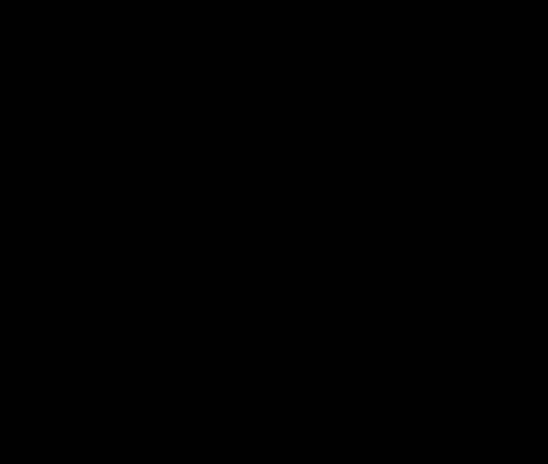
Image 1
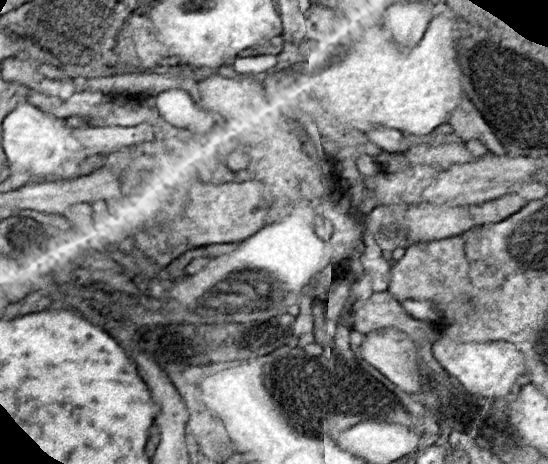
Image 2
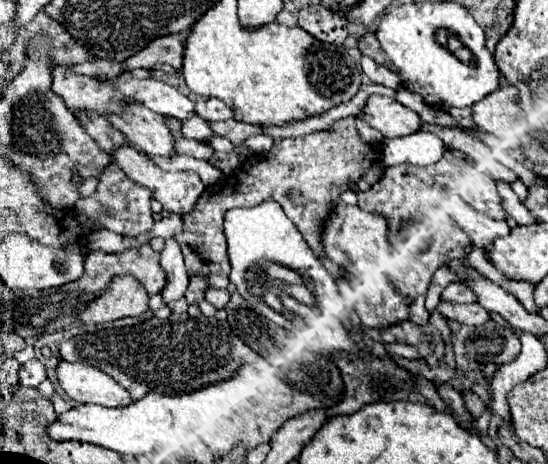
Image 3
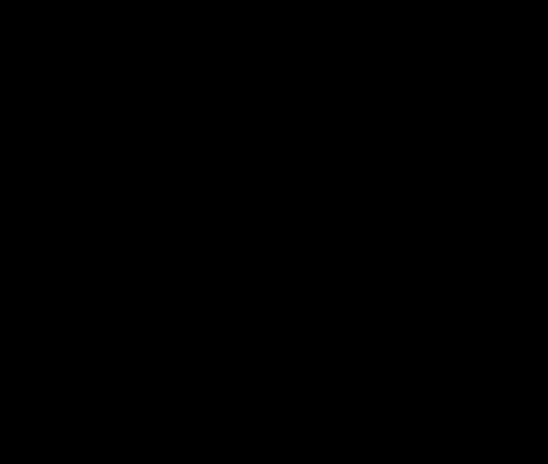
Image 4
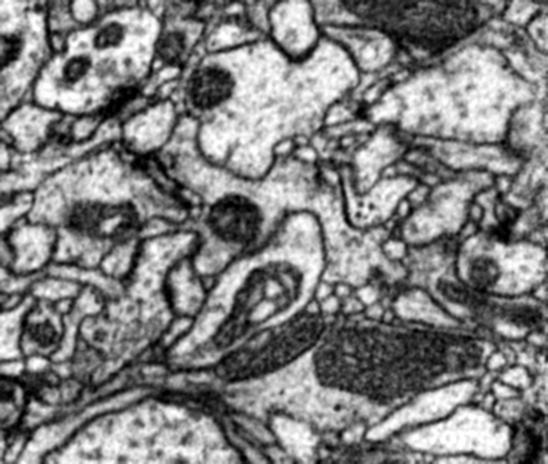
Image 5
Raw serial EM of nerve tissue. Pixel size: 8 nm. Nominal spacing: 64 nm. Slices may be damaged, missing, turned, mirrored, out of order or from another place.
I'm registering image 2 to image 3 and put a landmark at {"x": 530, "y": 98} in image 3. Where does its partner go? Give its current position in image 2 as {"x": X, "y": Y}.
{"x": 109, "y": 13}

